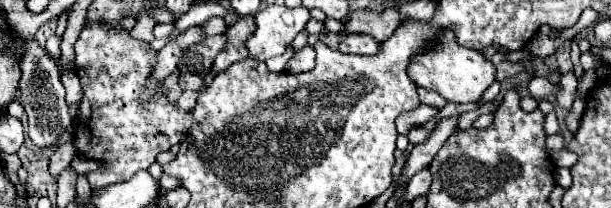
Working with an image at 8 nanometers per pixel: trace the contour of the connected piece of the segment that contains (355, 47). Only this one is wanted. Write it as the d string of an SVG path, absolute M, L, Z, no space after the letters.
M346 34L338 46L344 54L360 54L360 56L372 56L380 50L380 44L366 34Z

